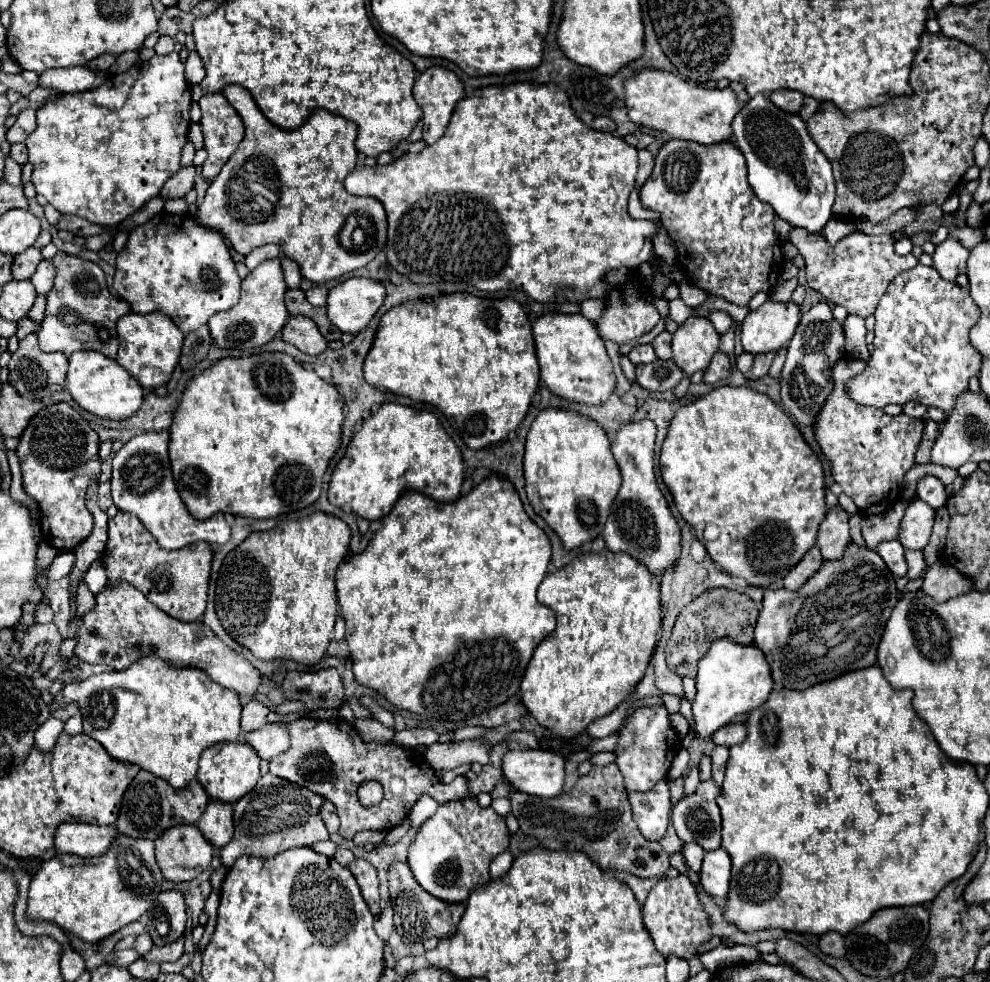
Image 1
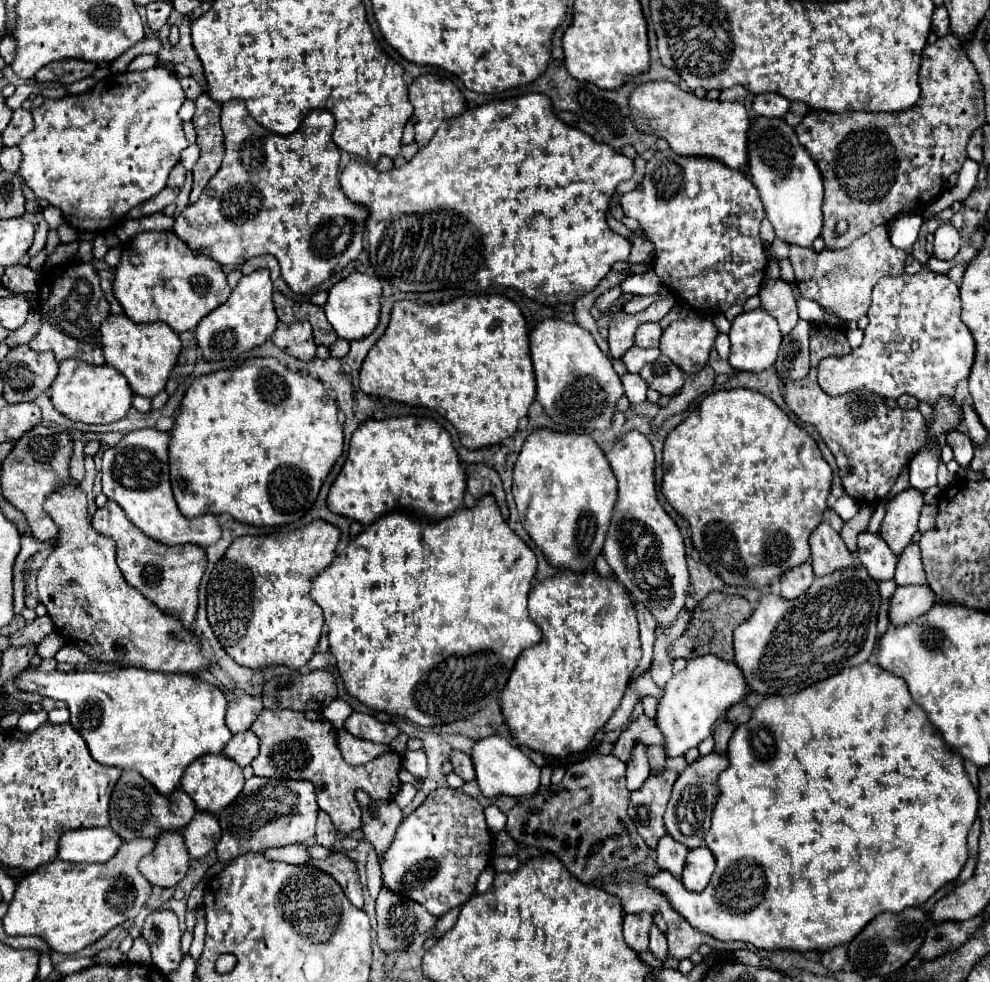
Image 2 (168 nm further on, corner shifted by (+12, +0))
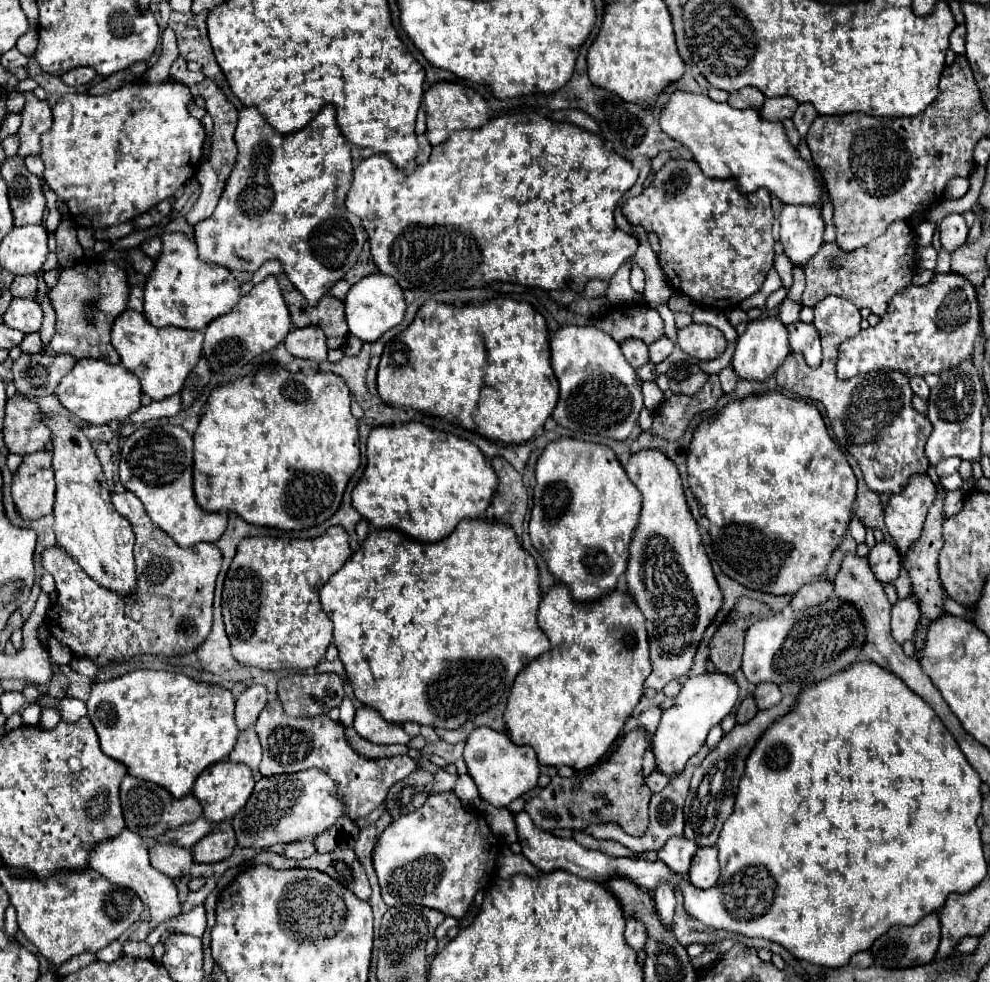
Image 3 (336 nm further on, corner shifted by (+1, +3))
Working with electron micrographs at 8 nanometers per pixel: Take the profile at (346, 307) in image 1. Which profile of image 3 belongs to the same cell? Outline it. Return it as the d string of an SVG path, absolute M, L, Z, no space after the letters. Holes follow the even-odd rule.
M372 273L362 277L358 283L354 283L344 299L346 309L346 323L352 335L356 335L360 341L376 341L380 339L388 329L396 327L406 311L404 293L398 287L394 277L386 277L382 273Z

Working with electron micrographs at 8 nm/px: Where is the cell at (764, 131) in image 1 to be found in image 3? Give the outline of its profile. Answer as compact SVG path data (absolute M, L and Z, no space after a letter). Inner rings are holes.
M782 205L780 241L790 261L802 267L824 243L824 217L818 205Z

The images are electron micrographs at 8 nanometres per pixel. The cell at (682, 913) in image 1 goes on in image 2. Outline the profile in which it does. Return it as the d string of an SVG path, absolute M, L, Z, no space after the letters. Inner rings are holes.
M627 914L623 918L623 936L631 950L643 952L649 948L649 928L653 924L651 914Z

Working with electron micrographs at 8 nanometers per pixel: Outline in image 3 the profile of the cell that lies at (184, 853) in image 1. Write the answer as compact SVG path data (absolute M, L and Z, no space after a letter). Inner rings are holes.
M154 845L150 847L150 863L154 869L164 873L170 879L178 879L190 873L190 867L194 863L192 851L182 849L178 845Z

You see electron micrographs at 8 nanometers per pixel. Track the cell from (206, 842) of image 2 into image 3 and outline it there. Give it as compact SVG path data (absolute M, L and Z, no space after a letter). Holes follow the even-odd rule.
M222 821L214 825L214 829L194 845L192 855L196 863L216 863L230 857L234 845L236 839L232 825L228 821Z

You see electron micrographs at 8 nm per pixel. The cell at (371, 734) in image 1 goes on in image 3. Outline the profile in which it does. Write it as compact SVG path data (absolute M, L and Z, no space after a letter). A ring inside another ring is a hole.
M354 727L346 729L346 739L352 745L352 749L358 755L366 757L366 759L380 759L380 757L392 757L392 755L408 755L408 747L406 745L390 745L390 747L386 747L386 745L374 745L374 743L362 739L354 731Z

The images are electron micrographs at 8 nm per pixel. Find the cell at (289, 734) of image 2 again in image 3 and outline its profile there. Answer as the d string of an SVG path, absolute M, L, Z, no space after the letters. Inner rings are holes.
M278 699L270 701L256 721L256 733L260 735L264 759L260 763L260 773L282 775L282 773L298 773L312 767L328 773L338 785L338 797L344 805L344 815L352 821L368 817L376 807L380 807L386 791L406 779L416 763L410 757L384 757L384 759L366 759L360 757L346 741L342 723L334 723L328 715L316 717L286 717Z

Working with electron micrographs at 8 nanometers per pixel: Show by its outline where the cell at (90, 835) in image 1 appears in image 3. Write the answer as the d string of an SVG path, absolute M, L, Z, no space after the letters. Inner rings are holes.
M124 829L120 835L110 837L110 839L102 841L102 843L96 843L90 849L88 863L90 863L90 869L102 873L112 883L134 889L136 895L144 901L144 905L150 909L150 915L152 915L150 925L152 927L180 915L180 901L178 901L178 893L176 893L174 883L166 875L162 875L160 871L156 871L150 865L148 847L146 847L146 843L144 843L144 839L140 835L134 835L134 831Z

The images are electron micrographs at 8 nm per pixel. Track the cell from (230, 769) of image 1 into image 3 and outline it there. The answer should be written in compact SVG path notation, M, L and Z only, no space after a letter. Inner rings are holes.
M218 761L206 767L198 775L192 793L202 803L204 817L212 823L220 823L220 821L230 821L242 809L242 805L246 805L246 799L250 797L252 789L254 789L254 777L250 767L242 763L232 763L232 761Z

